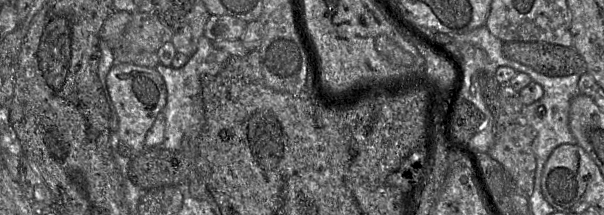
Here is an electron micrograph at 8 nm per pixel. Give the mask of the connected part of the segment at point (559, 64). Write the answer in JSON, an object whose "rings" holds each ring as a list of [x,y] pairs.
{"rings":[[[504,42],[505,57],[549,77],[586,73],[586,64],[575,48],[547,42]]]}

